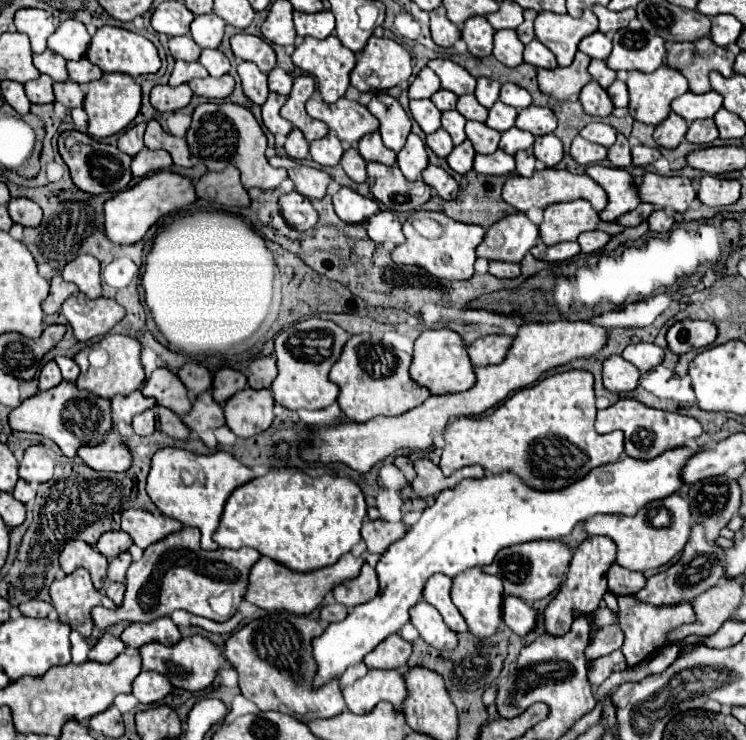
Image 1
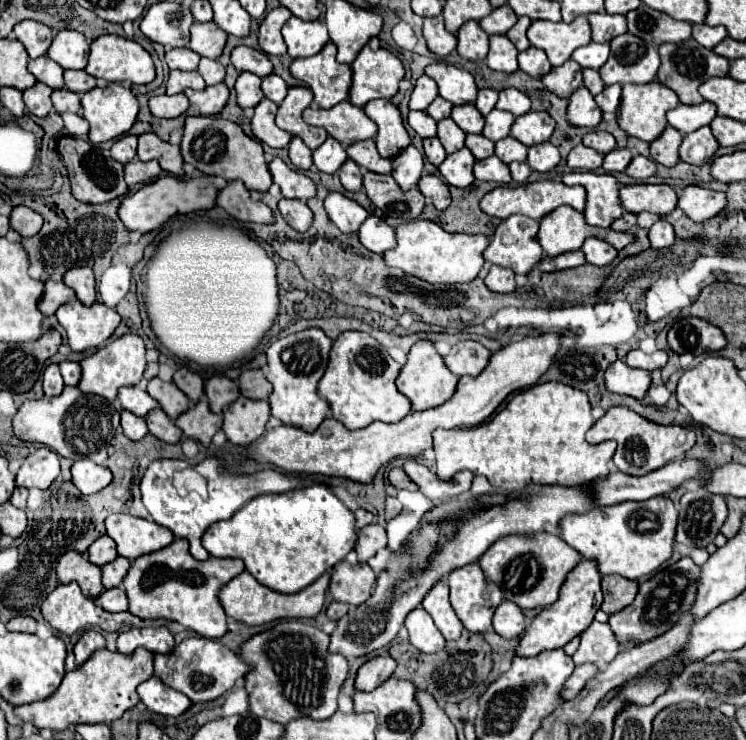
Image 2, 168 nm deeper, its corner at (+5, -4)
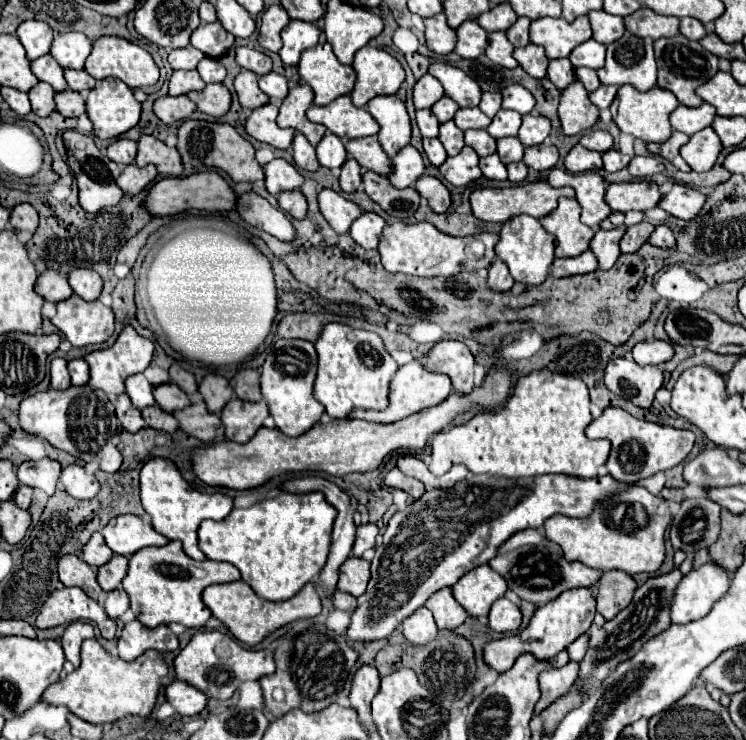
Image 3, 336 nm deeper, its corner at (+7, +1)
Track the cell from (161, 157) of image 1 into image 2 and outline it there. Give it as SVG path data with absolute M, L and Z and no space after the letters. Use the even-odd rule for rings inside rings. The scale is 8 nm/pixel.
M134 159L130 161L126 167L124 167L124 179L128 183L128 187L132 189L134 185L146 185L150 181L154 181L158 175L162 173L158 161L140 161L140 159Z

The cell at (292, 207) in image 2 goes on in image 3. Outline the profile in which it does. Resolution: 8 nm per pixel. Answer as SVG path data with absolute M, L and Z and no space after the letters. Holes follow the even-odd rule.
M300 190L282 192L282 194L278 196L278 204L280 204L280 208L282 208L284 212L288 212L288 214L290 214L292 218L296 218L296 220L302 220L302 218L306 216L306 210L308 210L306 200L304 200L304 196L302 196Z

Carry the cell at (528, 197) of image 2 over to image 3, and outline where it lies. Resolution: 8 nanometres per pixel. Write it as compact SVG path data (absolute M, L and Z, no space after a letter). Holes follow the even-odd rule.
M528 182L522 186L510 186L510 188L482 188L482 190L474 190L470 196L470 204L472 204L472 212L476 218L486 220L486 222L506 222L510 220L514 214L530 214L534 218L544 218L546 214L550 214L556 206L558 206L558 198L560 196L568 196L574 198L574 190L572 188L554 188L548 182Z

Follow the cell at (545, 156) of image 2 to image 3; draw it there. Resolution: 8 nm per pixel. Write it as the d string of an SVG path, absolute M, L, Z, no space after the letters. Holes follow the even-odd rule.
M542 142L538 146L530 146L524 152L524 164L538 172L554 168L558 162L558 148L550 142Z

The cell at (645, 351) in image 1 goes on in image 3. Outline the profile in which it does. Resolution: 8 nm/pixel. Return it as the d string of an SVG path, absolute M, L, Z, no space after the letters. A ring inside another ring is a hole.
M652 340L652 342L640 342L632 348L632 360L638 366L650 366L650 364L662 364L668 362L674 356L672 344L664 340Z

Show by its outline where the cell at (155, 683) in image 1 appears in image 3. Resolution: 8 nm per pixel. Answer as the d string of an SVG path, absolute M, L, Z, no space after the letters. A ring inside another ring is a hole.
M180 680L170 682L164 688L164 696L166 696L166 702L170 702L180 716L196 716L204 710L208 702L208 698L200 690Z

